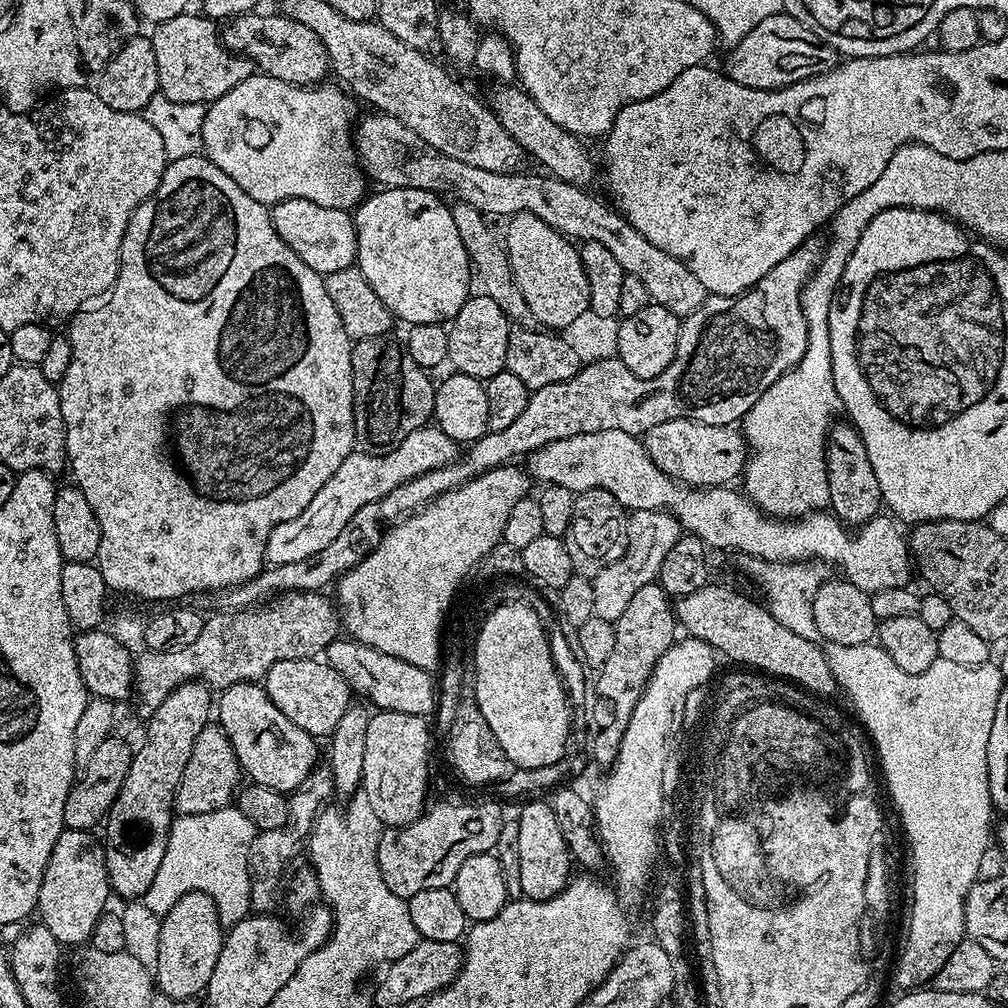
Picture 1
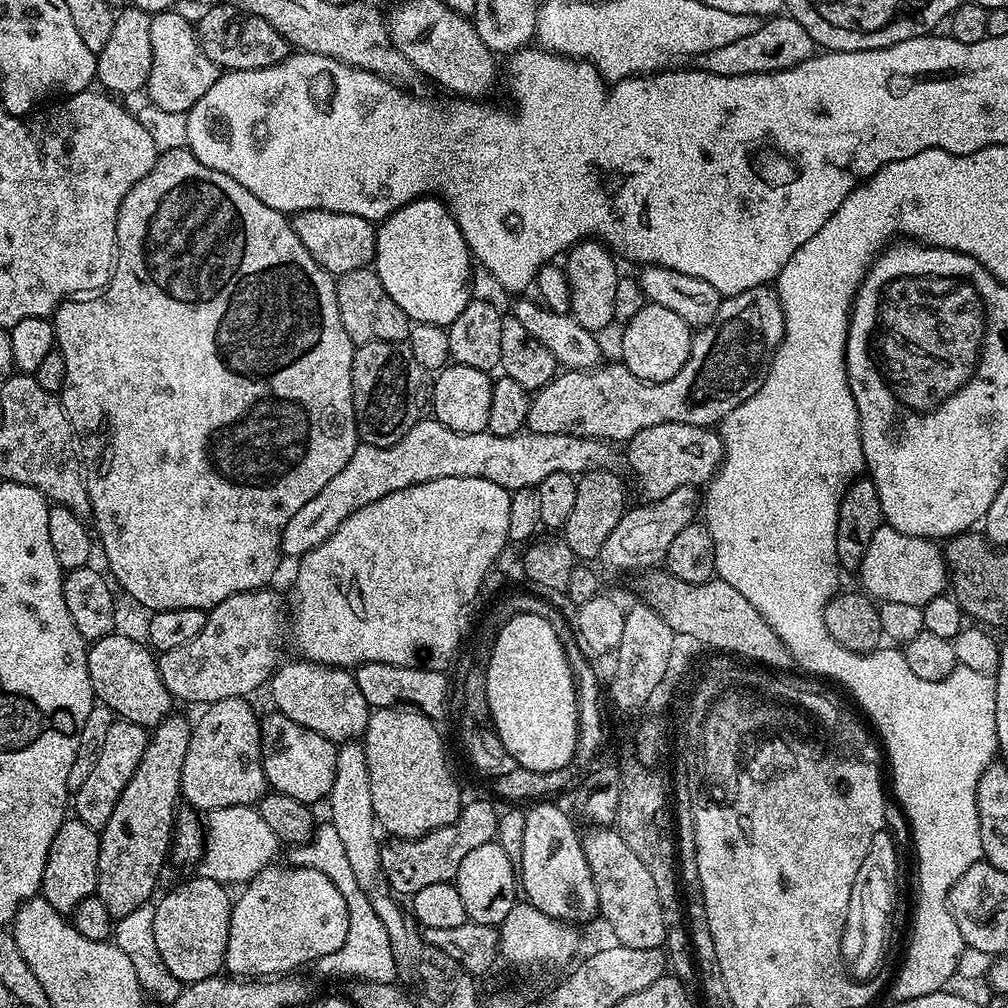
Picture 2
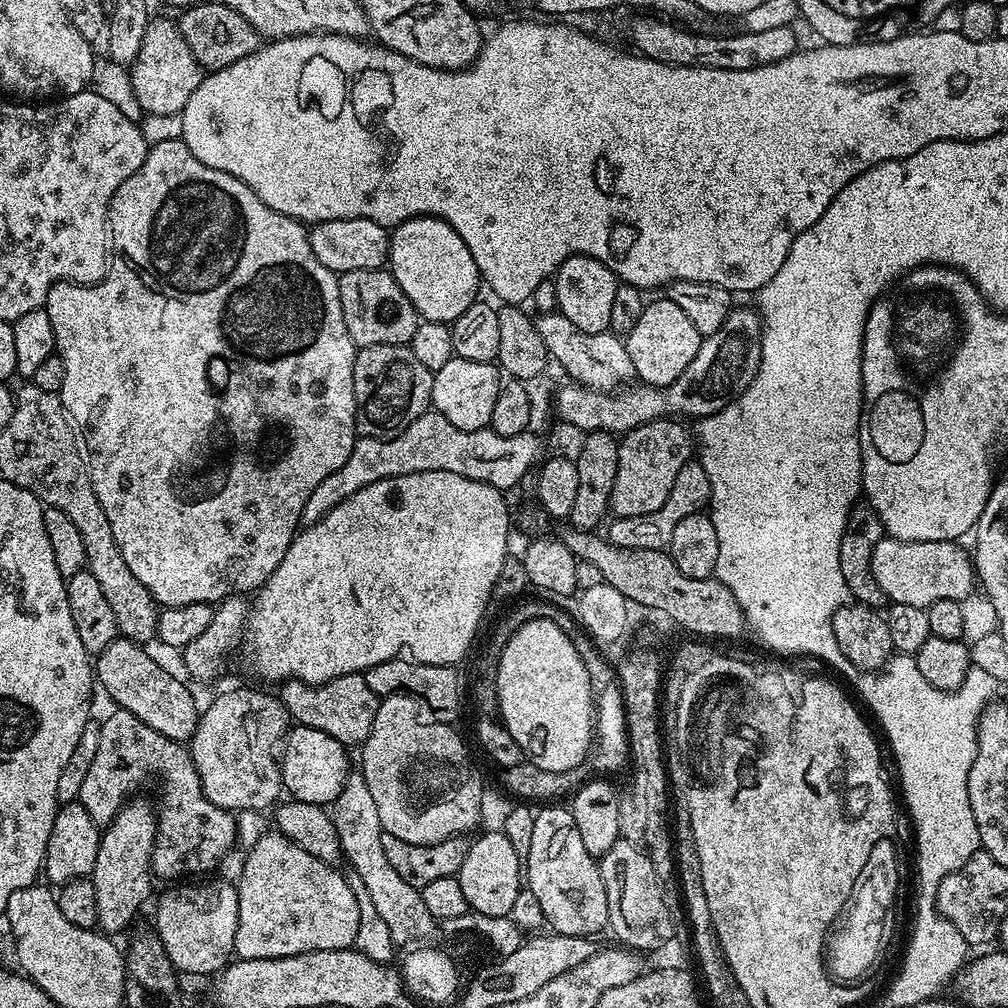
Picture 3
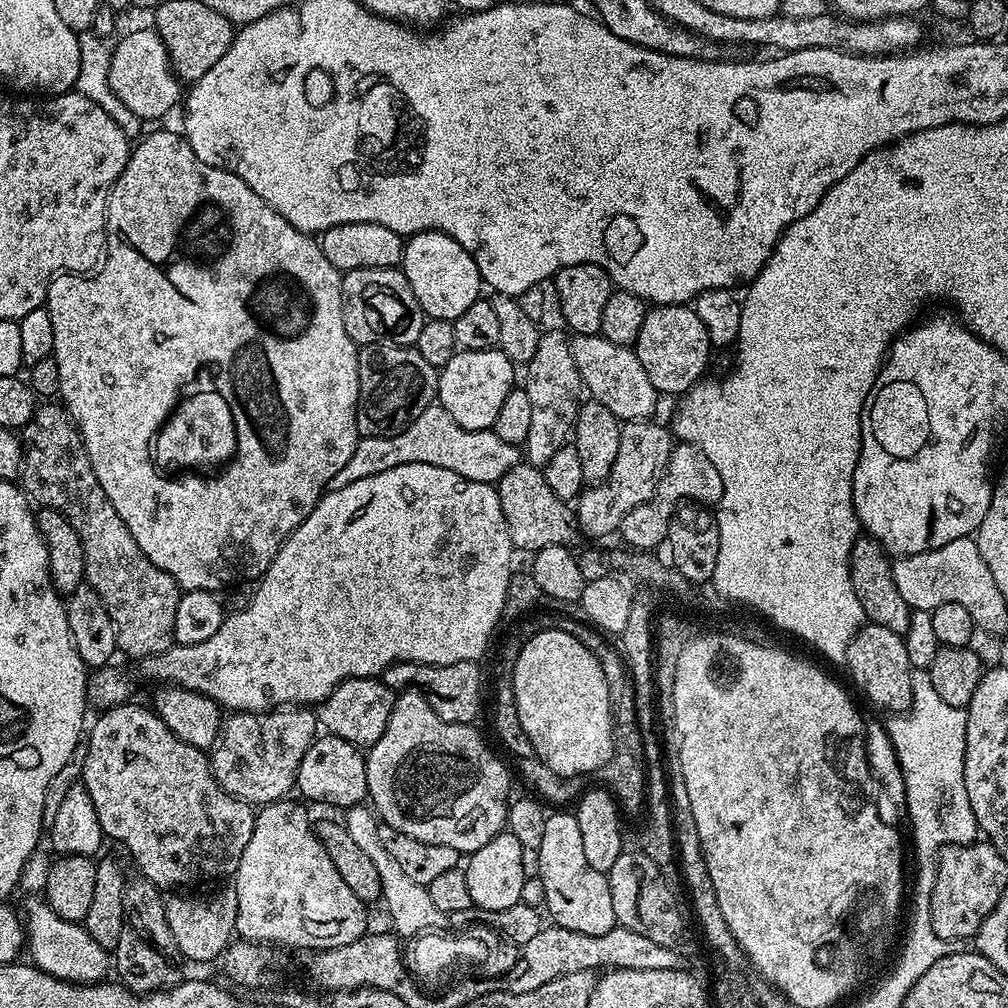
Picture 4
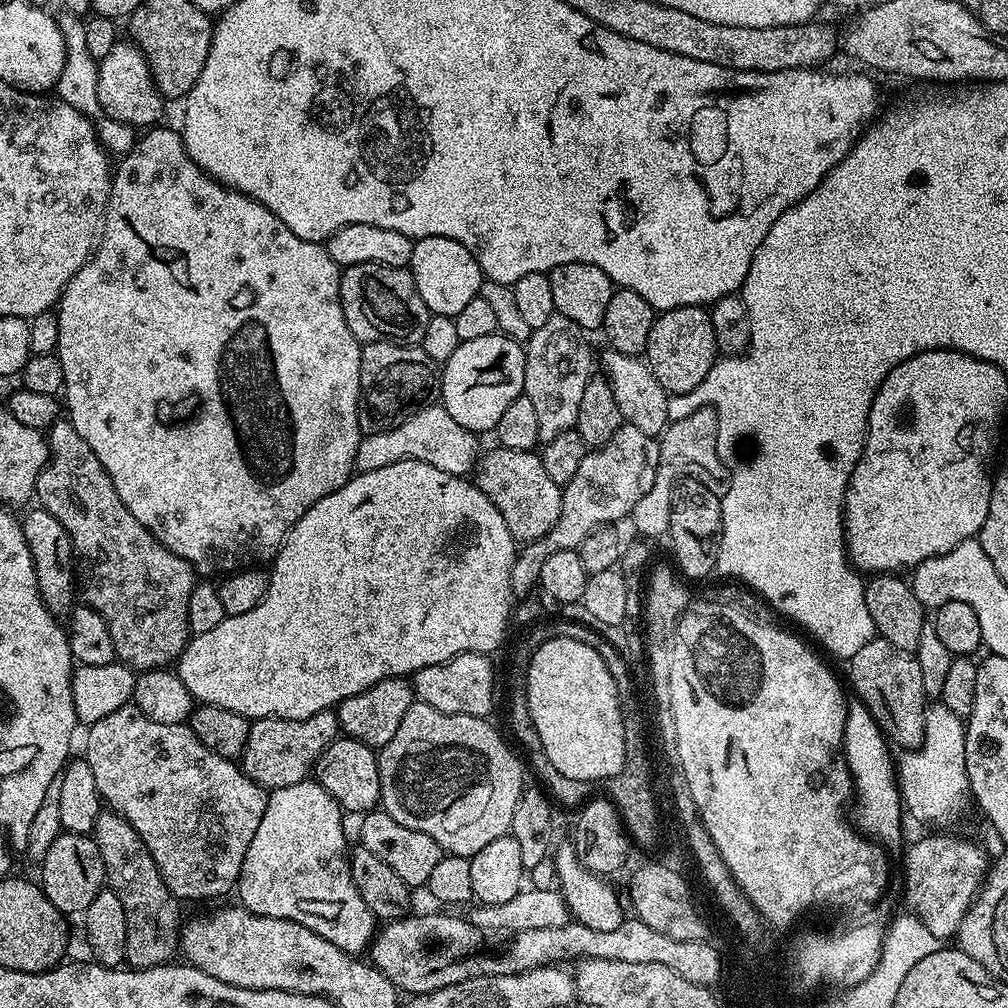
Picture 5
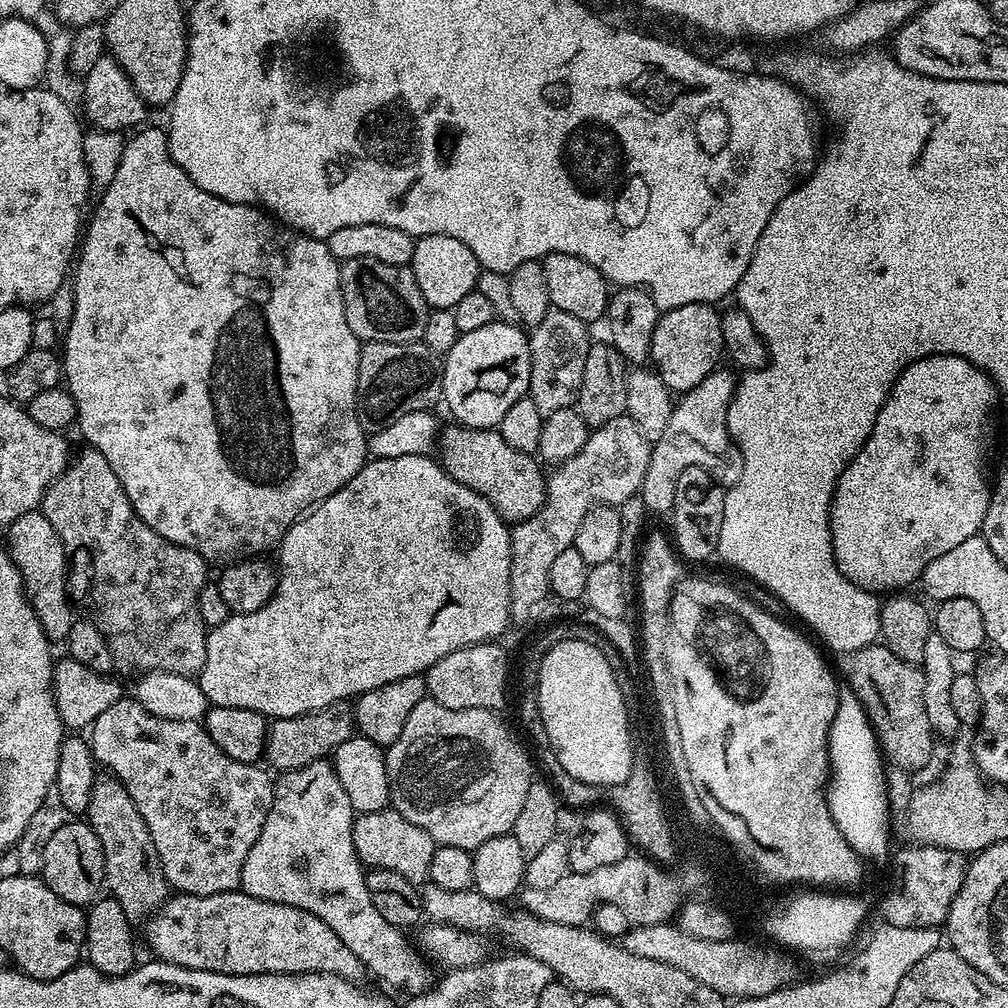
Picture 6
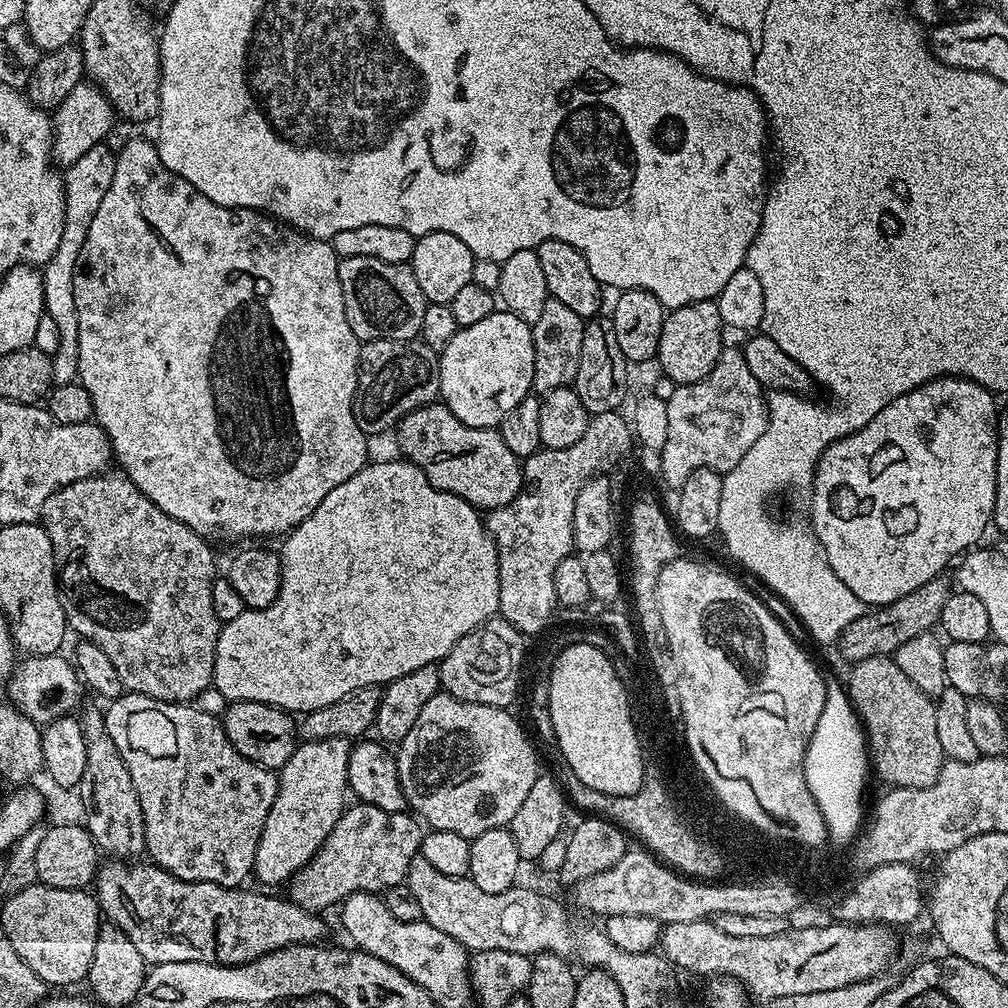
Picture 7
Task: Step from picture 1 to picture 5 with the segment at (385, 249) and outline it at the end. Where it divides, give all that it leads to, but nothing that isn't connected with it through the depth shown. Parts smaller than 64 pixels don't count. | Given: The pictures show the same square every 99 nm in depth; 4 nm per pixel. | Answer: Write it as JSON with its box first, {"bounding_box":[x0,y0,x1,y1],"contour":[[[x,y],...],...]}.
{"bounding_box":[410,236,486,316],"contour":[[[427,236],[413,243],[410,271],[418,294],[422,294],[422,302],[426,302],[429,313],[434,316],[456,316],[458,310],[470,303],[470,298],[480,294],[480,285],[486,279],[466,246],[437,236]]]}

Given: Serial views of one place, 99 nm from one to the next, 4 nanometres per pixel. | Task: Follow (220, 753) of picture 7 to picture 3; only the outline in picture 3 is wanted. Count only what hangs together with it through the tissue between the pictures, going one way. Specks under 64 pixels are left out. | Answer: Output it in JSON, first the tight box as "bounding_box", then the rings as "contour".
{"bounding_box":[78,708,238,882],"contour":[[[116,708],[112,710],[105,720],[99,721],[100,733],[98,734],[98,748],[95,751],[94,760],[90,763],[90,770],[86,773],[86,778],[82,781],[80,794],[78,797],[78,803],[80,803],[86,810],[86,814],[90,814],[92,821],[98,825],[102,830],[107,828],[111,824],[112,819],[120,812],[120,809],[128,803],[130,797],[136,792],[144,783],[147,782],[151,776],[157,776],[160,779],[160,804],[158,800],[158,815],[156,818],[156,841],[154,842],[154,850],[152,851],[152,871],[157,877],[165,876],[168,880],[174,880],[173,882],[179,881],[179,876],[192,876],[188,878],[196,878],[200,875],[199,872],[208,872],[228,851],[232,848],[232,843],[237,843],[238,837],[236,835],[236,816],[233,813],[227,812],[225,808],[219,808],[214,806],[214,802],[210,802],[210,798],[206,798],[206,794],[202,790],[200,785],[200,779],[196,773],[196,767],[192,761],[192,753],[181,741],[171,740],[166,738],[162,734],[158,734],[158,730],[150,730],[150,726],[146,726],[146,722],[142,722],[138,718],[134,718],[134,714],[130,714],[124,708]]]}

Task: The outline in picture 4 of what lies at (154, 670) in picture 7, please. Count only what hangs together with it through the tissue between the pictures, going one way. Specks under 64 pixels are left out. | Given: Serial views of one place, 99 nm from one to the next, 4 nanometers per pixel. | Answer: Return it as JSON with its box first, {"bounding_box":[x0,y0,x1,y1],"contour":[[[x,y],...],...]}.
{"bounding_box":[22,402,182,658],"contour":[[[56,402],[41,403],[30,418],[30,422],[25,424],[22,429],[22,487],[25,493],[27,493],[37,505],[58,510],[68,519],[70,526],[74,526],[74,530],[78,530],[78,538],[82,538],[82,550],[84,551],[84,578],[86,583],[94,590],[94,594],[98,594],[98,598],[102,598],[102,606],[106,606],[106,614],[110,614],[110,622],[114,622],[117,649],[119,649],[121,653],[125,652],[128,656],[136,656],[135,658],[163,656],[164,651],[166,651],[167,648],[173,647],[174,644],[172,639],[172,635],[174,634],[174,613],[178,611],[178,602],[180,601],[182,590],[176,585],[176,580],[170,578],[170,574],[158,570],[158,566],[154,566],[154,562],[150,562],[150,558],[146,558],[146,554],[142,554],[138,542],[134,542],[130,530],[126,530],[126,522],[122,522],[122,518],[118,518],[114,506],[110,506],[110,498],[106,498],[102,486],[98,486],[98,478],[90,466],[90,458],[84,449],[84,440],[80,437],[80,429],[72,423],[71,416],[68,415],[67,411],[65,411],[59,403],[56,403],[57,405],[52,403]]]}

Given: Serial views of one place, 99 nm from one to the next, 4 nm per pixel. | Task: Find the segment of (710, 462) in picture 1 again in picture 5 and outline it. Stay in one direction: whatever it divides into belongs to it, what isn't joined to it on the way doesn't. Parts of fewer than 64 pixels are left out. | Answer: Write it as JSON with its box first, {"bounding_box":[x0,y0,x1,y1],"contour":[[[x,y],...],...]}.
{"bounding_box":[512,424,660,597],"contour":[[[621,424],[620,429],[603,448],[589,450],[578,466],[578,474],[563,485],[560,497],[562,510],[558,520],[541,540],[525,543],[512,563],[512,591],[517,597],[524,596],[540,582],[542,564],[550,554],[567,548],[579,549],[580,543],[596,528],[615,525],[615,520],[631,517],[634,506],[650,486],[658,470],[660,441],[657,437],[642,434],[638,426]]]}

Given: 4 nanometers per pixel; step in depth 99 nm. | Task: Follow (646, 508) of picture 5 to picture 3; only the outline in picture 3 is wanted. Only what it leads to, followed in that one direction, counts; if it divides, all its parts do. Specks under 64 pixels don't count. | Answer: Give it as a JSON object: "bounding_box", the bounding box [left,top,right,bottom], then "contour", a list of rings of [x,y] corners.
{"bounding_box":[606,462,712,550],"contour":[[[689,462],[678,470],[678,478],[674,478],[674,486],[654,514],[645,516],[621,516],[613,519],[607,525],[606,539],[619,548],[637,548],[638,550],[654,550],[655,548],[667,549],[670,538],[674,534],[674,526],[682,522],[682,518],[690,518],[690,514],[704,512],[709,507],[712,498],[710,478],[706,478],[706,470],[699,462]]]}

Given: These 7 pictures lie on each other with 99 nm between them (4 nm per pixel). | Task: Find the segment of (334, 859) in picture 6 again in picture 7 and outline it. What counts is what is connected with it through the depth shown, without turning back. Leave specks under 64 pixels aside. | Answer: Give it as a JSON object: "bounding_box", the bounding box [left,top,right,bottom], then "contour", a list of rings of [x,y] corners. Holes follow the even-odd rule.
{"bounding_box":[252,736,474,1004],"contour":[[[346,736],[300,742],[294,754],[278,770],[274,806],[270,806],[252,863],[254,876],[262,883],[287,885],[312,861],[313,854],[322,842],[326,842],[330,830],[334,830],[346,807],[344,792],[346,796],[349,791],[348,763],[352,746],[353,741]],[[356,892],[342,901],[339,909],[340,920],[348,931],[348,936],[359,951],[368,952],[371,956],[382,958],[390,966],[394,966],[404,976],[409,976],[414,983],[420,984],[437,1002],[449,1000],[452,1004],[464,1004],[468,999],[473,999],[474,989],[470,983],[470,952],[464,948],[450,934],[444,934],[435,926],[430,926],[422,918],[418,920],[399,920],[387,903],[379,895],[371,892]]]}

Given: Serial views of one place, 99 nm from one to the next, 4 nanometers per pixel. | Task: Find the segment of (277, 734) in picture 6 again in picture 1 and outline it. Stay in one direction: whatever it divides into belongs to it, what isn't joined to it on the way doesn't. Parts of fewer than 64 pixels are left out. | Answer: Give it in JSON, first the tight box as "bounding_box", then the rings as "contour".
{"bounding_box":[175,722,242,816],"contour":[[[210,722],[202,734],[198,734],[198,742],[194,742],[194,750],[190,750],[190,762],[186,762],[186,770],[182,770],[182,782],[178,782],[176,791],[175,811],[181,816],[189,816],[229,807],[241,784],[242,769],[238,758],[219,723]]]}

